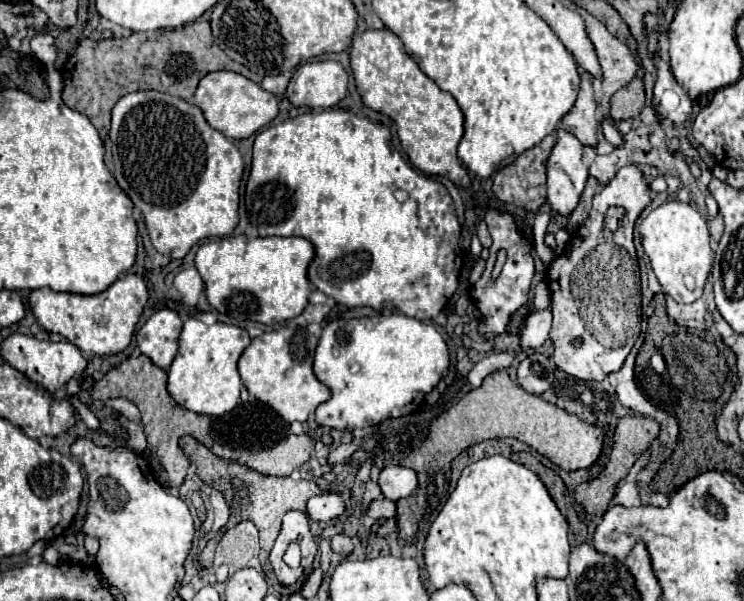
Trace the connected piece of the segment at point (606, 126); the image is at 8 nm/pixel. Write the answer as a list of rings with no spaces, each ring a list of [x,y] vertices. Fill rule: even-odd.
[[[603,121],[603,135],[605,135],[605,139],[607,139],[613,147],[623,145],[623,137],[621,137],[621,133],[619,133],[617,127],[613,127],[613,123],[609,123],[609,121]]]

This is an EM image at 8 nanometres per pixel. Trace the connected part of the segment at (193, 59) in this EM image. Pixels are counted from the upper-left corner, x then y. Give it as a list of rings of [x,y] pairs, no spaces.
[[[195,21],[181,29],[173,31],[161,31],[157,35],[141,35],[137,43],[137,33],[123,39],[111,39],[107,41],[107,47],[99,51],[99,41],[81,39],[75,53],[67,59],[63,65],[63,101],[67,107],[77,109],[79,113],[87,115],[89,121],[99,131],[101,139],[109,139],[109,121],[111,121],[111,109],[113,105],[131,91],[147,91],[157,89],[165,91],[169,95],[181,97],[189,103],[193,103],[193,93],[197,89],[197,83],[203,75],[209,71],[229,69],[235,73],[245,75],[247,79],[261,83],[261,77],[251,73],[245,65],[239,65],[231,61],[213,41],[211,27],[207,21]]]

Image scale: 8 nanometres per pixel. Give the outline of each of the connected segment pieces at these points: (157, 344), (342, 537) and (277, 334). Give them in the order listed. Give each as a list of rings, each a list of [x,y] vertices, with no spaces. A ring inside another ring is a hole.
[[[161,309],[153,313],[147,323],[137,331],[137,347],[147,355],[157,367],[167,369],[177,353],[177,339],[183,321],[171,309]]]
[[[345,533],[335,535],[335,537],[331,539],[331,547],[333,547],[333,551],[337,551],[337,553],[341,553],[341,555],[349,555],[349,553],[353,551],[353,543],[351,543],[351,539],[349,539]]]
[[[279,327],[251,341],[251,345],[239,357],[237,371],[247,391],[255,395],[261,403],[271,405],[287,423],[303,423],[317,409],[317,405],[331,397],[329,387],[317,381],[311,369],[315,347],[317,337],[311,335],[307,329]]]

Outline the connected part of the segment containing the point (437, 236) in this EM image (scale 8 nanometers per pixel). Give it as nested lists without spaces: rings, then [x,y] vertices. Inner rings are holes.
[[[341,109],[311,111],[311,113],[297,115],[295,119],[287,119],[279,125],[265,127],[257,133],[255,143],[253,143],[251,173],[249,173],[247,187],[245,187],[245,207],[247,207],[249,223],[257,229],[257,233],[261,237],[271,237],[271,235],[281,235],[281,237],[297,235],[299,237],[301,235],[301,237],[305,237],[307,241],[313,243],[315,257],[309,263],[307,277],[317,291],[325,293],[327,297],[333,297],[339,305],[345,305],[345,307],[365,307],[367,305],[367,307],[373,307],[373,309],[393,309],[393,311],[405,313],[409,317],[415,317],[419,321],[425,321],[425,319],[433,319],[439,311],[443,311],[447,301],[457,291],[459,271],[463,267],[463,255],[461,255],[461,249],[459,249],[461,225],[459,225],[459,219],[455,215],[453,199],[447,193],[445,185],[441,181],[433,179],[433,177],[413,173],[413,169],[399,157],[399,153],[389,149],[389,141],[391,141],[391,133],[385,125],[379,125],[375,121],[369,121],[367,117],[357,117],[357,115],[353,115],[349,111],[341,111]],[[395,189],[409,191],[409,199],[399,203],[393,195]]]

